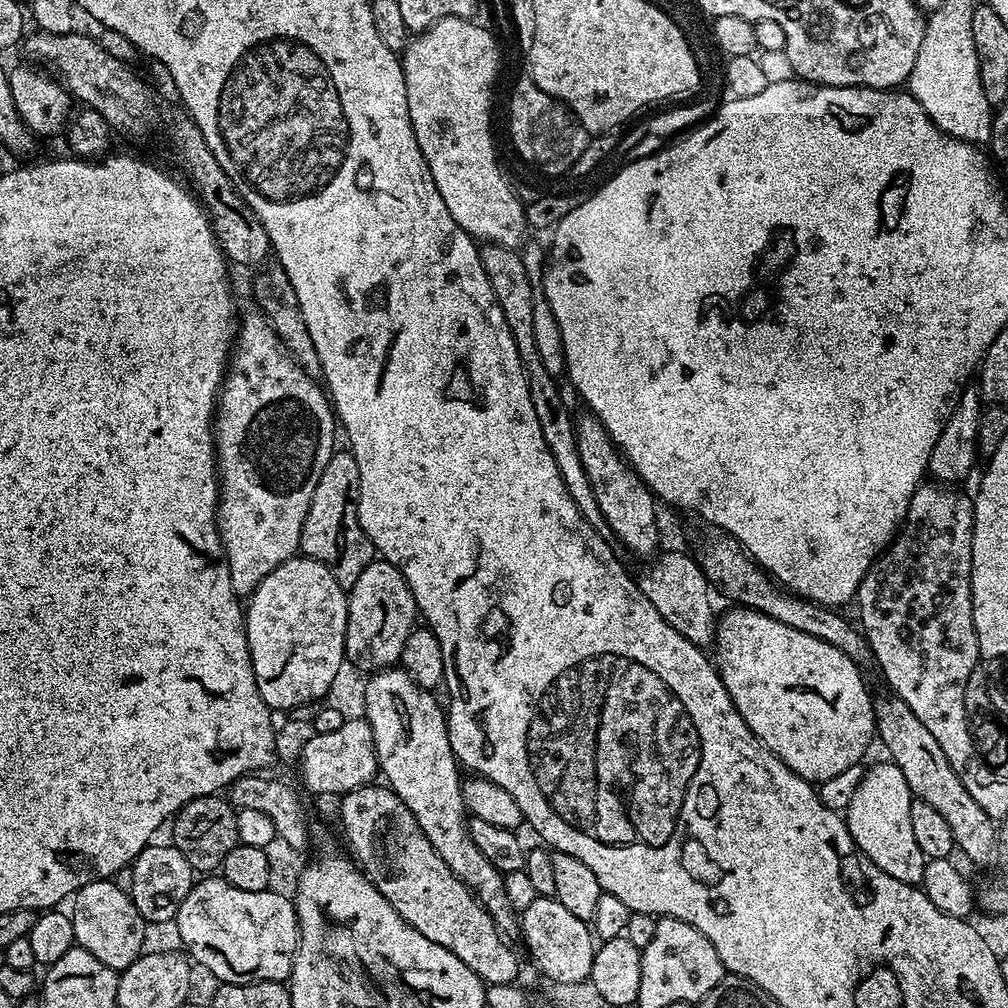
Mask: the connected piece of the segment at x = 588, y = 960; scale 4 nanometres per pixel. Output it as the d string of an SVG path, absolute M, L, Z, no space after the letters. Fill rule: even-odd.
M539 896L521 909L518 920L528 950L536 960L541 972L553 983L570 983L579 986L592 974L592 959L596 956L594 932L585 921L574 918L566 906L554 896Z

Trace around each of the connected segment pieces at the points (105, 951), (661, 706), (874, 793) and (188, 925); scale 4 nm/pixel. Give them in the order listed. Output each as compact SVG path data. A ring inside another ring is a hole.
M111 879L95 880L74 893L70 915L74 926L74 938L81 948L90 950L98 962L117 970L130 967L142 955L143 930L146 921L134 906L131 895L124 892Z
M634 661L622 666L612 675L600 715L600 725L596 735L596 762L594 776L604 776L604 780L620 780L628 788L628 800L632 806L642 806L648 810L648 824L642 824L643 836L648 836L649 846L659 846L674 834L680 811L684 805L684 795L700 765L700 739L694 722L686 714L682 702L646 666L637 666Z
M876 764L865 771L858 790L854 790L854 798L850 798L850 806L846 809L846 823L852 840L864 853L868 863L890 874L890 878L898 878L898 882L916 886L924 879L926 857L922 850L918 850L918 841L914 838L914 830L910 826L910 806L913 799L910 786L906 778L902 778L902 770L898 770L896 764Z
M204 878L201 882L193 883L190 894L186 894L186 898L182 902L182 906L176 915L179 933L181 934L181 942L186 949L187 955L191 957L197 965L201 964L206 971L212 976L217 976L220 984L257 984L258 982L284 982L292 975L292 967L294 966L294 958L296 957L296 948L300 945L300 924L296 920L296 906L291 899L288 900L280 892L272 892L273 890L265 890L263 892L251 892L250 890L238 890L238 886L230 886L230 882L226 882L222 878L216 880L208 880L212 878Z

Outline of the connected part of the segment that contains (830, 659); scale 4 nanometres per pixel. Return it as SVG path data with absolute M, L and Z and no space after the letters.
M736 606L732 609L734 609L733 612L728 612L724 617L722 615L719 617L714 633L714 649L716 648L714 660L718 665L720 681L726 686L733 706L736 707L738 714L744 719L753 736L759 738L760 743L769 748L783 762L785 768L789 768L791 772L795 772L797 776L801 776L809 782L829 780L834 778L834 774L842 774L842 770L861 763L865 759L863 756L864 751L868 748L868 743L874 740L877 735L874 696L868 693L868 688L864 685L864 676L860 673L861 665L851 660L842 649L835 648L830 642L794 630L793 627L783 625L782 622L778 622L753 608Z

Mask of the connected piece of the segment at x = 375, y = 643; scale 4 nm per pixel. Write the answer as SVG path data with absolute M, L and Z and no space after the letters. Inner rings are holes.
M372 559L366 566L366 570L362 570L362 574L358 574L356 581L350 585L348 592L348 621L346 622L346 638L344 639L344 655L347 663L361 668L364 674L375 674L385 668L393 667L399 661L403 646L417 624L416 599L406 582L404 573L397 570L386 559Z

